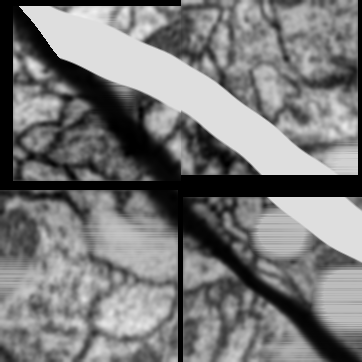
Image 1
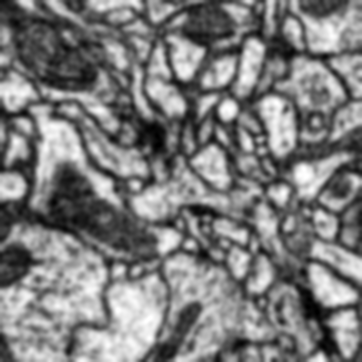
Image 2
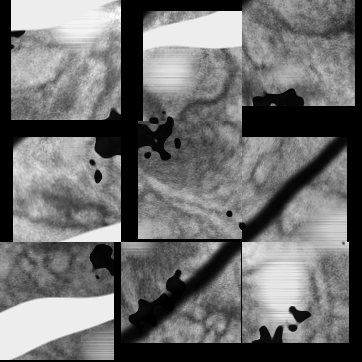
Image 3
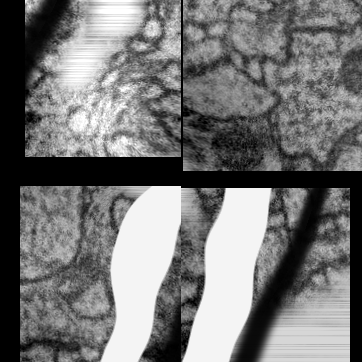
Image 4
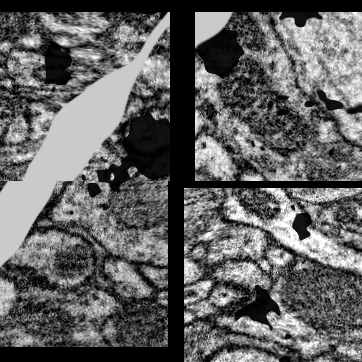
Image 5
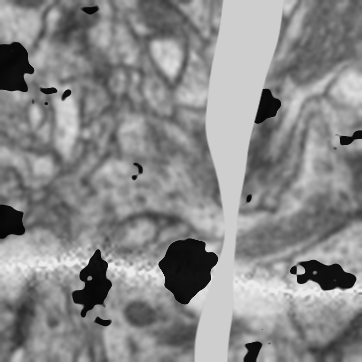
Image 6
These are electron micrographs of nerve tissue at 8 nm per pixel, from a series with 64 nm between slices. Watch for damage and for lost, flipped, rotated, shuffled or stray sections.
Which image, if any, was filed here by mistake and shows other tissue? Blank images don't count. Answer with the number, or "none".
5

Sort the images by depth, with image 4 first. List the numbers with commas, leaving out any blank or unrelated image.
4, 3, 1, 6, 2

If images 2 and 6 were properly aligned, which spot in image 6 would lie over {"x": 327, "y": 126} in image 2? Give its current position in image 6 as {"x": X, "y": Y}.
{"x": 25, "y": 118}

